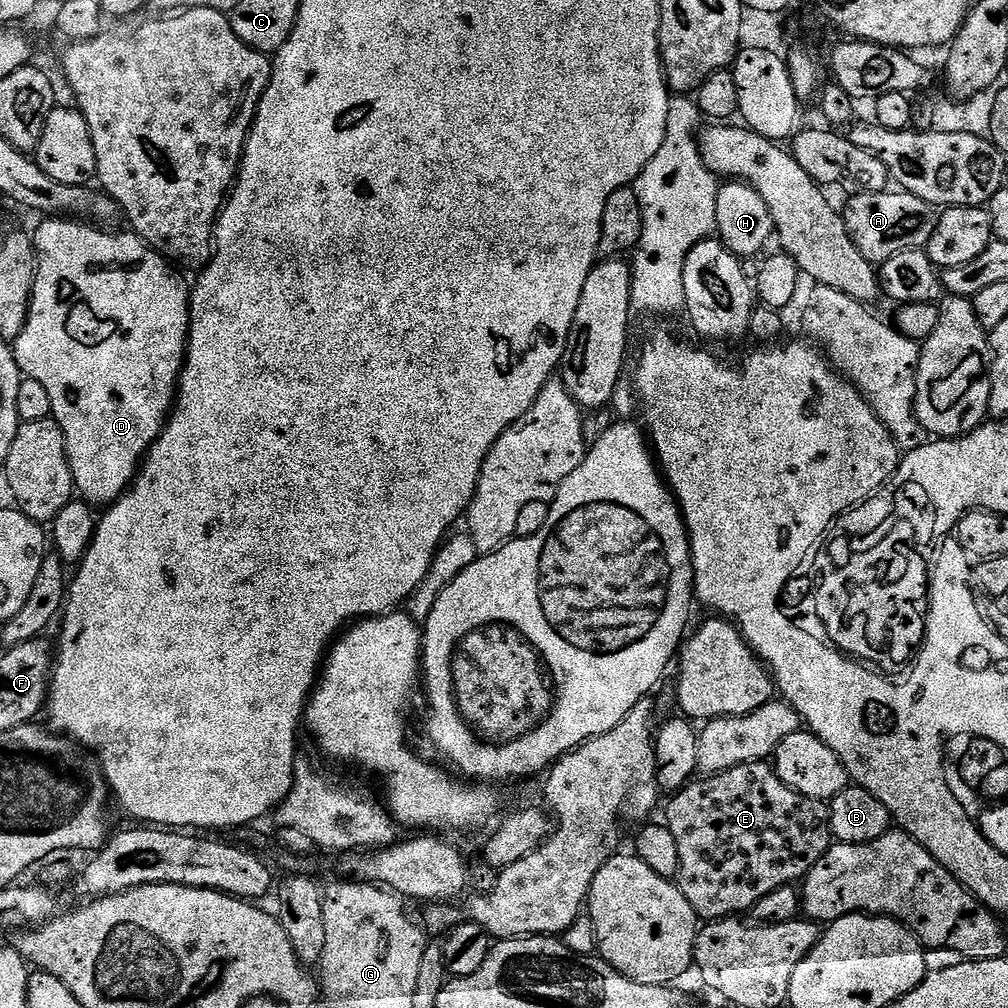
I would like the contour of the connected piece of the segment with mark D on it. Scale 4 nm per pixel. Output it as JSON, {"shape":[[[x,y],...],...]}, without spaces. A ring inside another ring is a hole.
{"shape":[[[44,218],[41,219],[41,224],[37,226],[36,232],[34,231],[34,243],[36,245],[36,281],[34,282],[34,290],[32,291],[32,301],[30,302],[30,310],[28,311],[28,321],[26,326],[22,330],[22,334],[18,338],[18,363],[20,365],[21,373],[26,374],[27,379],[33,380],[34,382],[42,382],[42,386],[46,386],[46,394],[50,394],[50,402],[52,403],[52,414],[51,419],[56,421],[56,424],[62,430],[64,435],[64,445],[68,451],[68,465],[72,471],[72,482],[75,491],[79,493],[81,497],[89,505],[97,506],[96,504],[104,504],[103,506],[111,506],[128,491],[131,483],[136,478],[137,472],[142,467],[142,461],[148,454],[149,448],[152,447],[152,443],[160,437],[161,432],[164,430],[164,425],[167,424],[169,415],[174,407],[174,401],[178,391],[178,381],[180,379],[181,372],[184,371],[186,363],[186,353],[188,351],[188,310],[190,307],[190,288],[186,283],[183,284],[180,281],[180,276],[175,272],[177,269],[173,267],[171,263],[165,257],[161,256],[160,253],[156,252],[141,236],[136,235],[131,230],[125,230],[125,232],[112,232],[116,230],[105,230],[103,227],[97,226],[92,222],[85,222],[79,218]]]}

